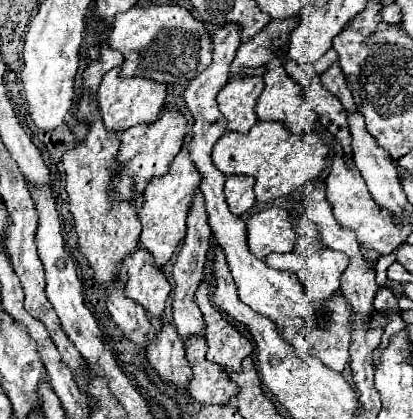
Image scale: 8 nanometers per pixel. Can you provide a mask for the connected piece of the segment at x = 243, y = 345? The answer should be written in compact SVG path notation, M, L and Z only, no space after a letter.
M208 283L200 285L194 301L198 301L198 307L206 323L206 331L204 331L208 343L206 359L218 363L228 373L240 371L242 359L252 353L252 343L242 333L238 333L238 329L232 327L222 317L222 313L212 305Z

